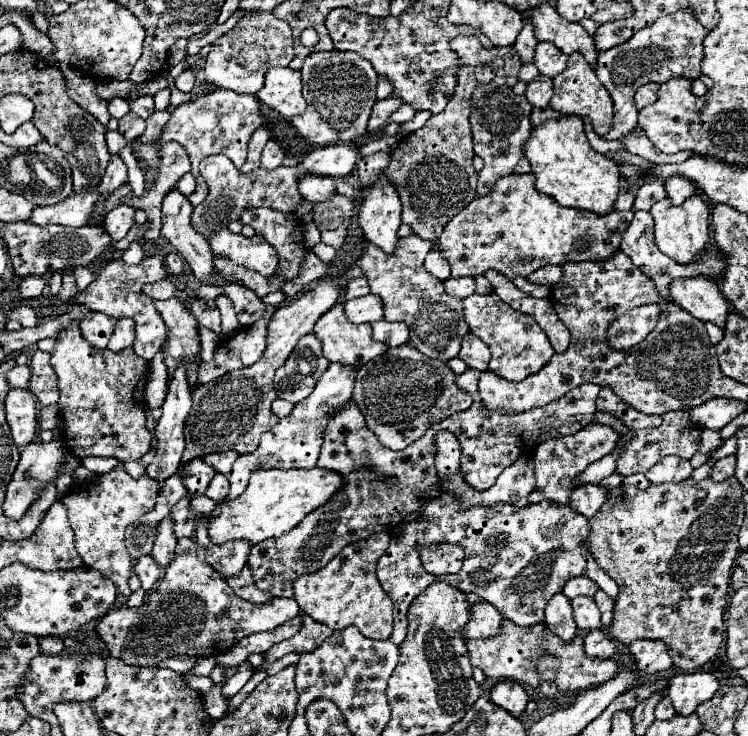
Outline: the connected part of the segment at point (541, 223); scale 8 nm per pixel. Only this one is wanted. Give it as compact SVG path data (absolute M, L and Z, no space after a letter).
M533 173L505 175L487 195L475 197L457 213L435 241L443 259L451 265L451 277L479 277L493 269L515 279L527 277L543 265L563 265L567 261L603 261L619 251L623 233L633 219L633 211L613 211L597 217L553 203L553 197L535 189Z

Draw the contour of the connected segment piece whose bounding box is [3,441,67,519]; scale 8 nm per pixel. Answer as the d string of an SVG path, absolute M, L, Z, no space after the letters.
M53 441L49 445L43 445L43 443L29 443L25 447L19 449L21 453L21 459L19 459L19 465L7 485L7 495L5 495L5 503L3 503L3 513L11 519L21 519L29 507L41 497L41 493L45 491L47 483L49 481L55 481L59 477L59 471L61 471L61 465L63 465L63 459L67 457L65 455L65 449L61 443Z

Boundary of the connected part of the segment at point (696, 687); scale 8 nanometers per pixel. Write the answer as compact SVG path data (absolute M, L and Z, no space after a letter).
M677 673L669 679L667 697L673 701L673 707L679 715L691 715L701 703L715 695L717 687L719 681L711 673Z

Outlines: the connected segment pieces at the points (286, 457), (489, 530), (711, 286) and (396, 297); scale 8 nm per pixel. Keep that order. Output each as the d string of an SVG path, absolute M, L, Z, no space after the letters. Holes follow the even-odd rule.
M331 363L313 393L305 401L299 401L291 415L279 419L279 423L261 437L261 443L253 453L237 457L237 461L233 463L233 473L229 477L231 495L241 495L245 491L243 487L247 485L253 469L313 469L317 465L319 449L323 443L325 421L331 417L331 413L335 413L335 409L339 409L339 405L345 405L351 399L353 377L353 367Z
M441 491L439 497L423 505L413 515L403 519L391 535L391 545L377 561L377 577L387 595L393 599L395 627L391 641L401 645L407 635L407 609L411 601L423 593L431 583L445 581L463 593L475 593L481 599L501 611L517 625L535 625L543 621L543 607L553 593L559 593L563 585L577 575L593 579L613 601L617 601L617 583L595 563L585 539L589 535L587 517L565 509L553 501L541 501L537 505L515 507L509 503L495 503L491 507L475 505L473 509L461 509L457 495ZM451 543L465 551L463 569L457 575L433 577L425 573L421 565L421 549L427 545Z
M703 275L689 279L675 279L669 285L671 299L701 321L711 321L717 327L725 327L725 317L731 311L729 303L721 297L715 281Z
M415 235L399 239L399 247L391 255L367 243L359 265L363 267L365 277L371 285L371 293L379 295L383 301L385 321L405 321L411 329L413 347L431 359L447 361L451 357L457 357L461 337L469 331L469 327L465 325L461 313L461 299L447 295L443 281L425 273L423 269L423 259L431 251L433 243L421 237L413 237Z

